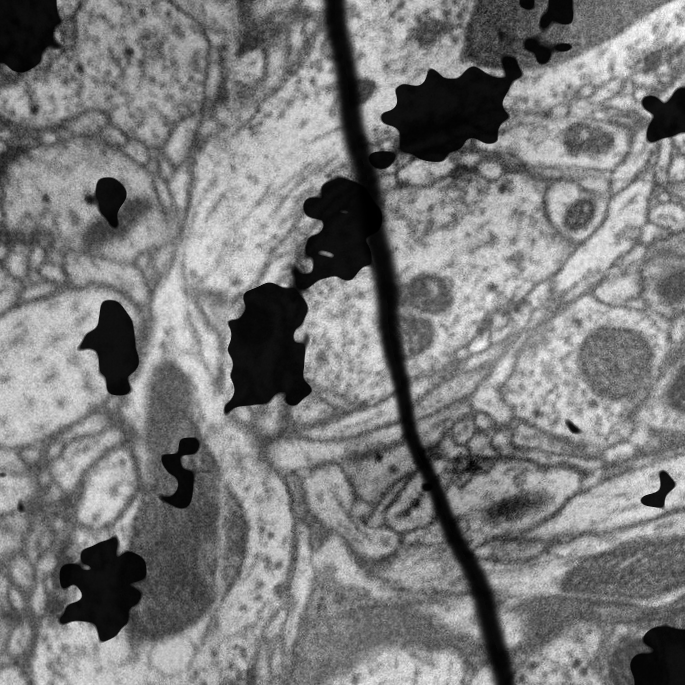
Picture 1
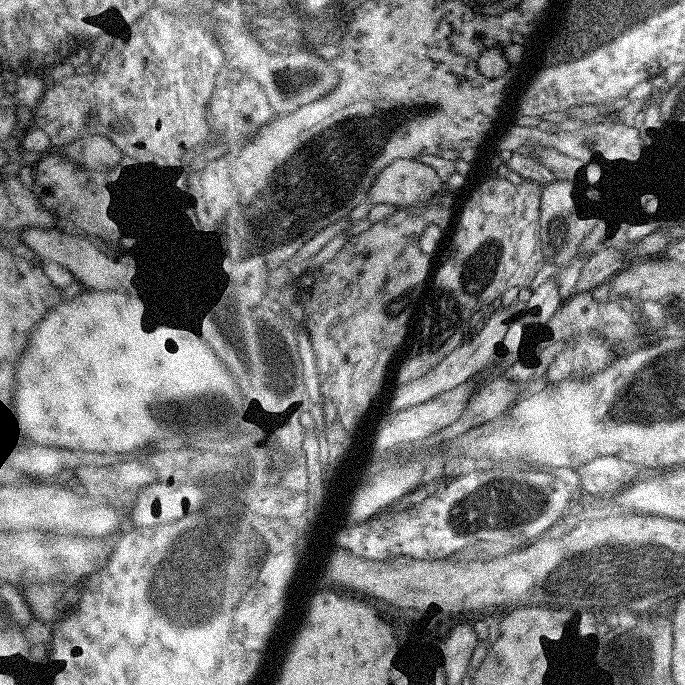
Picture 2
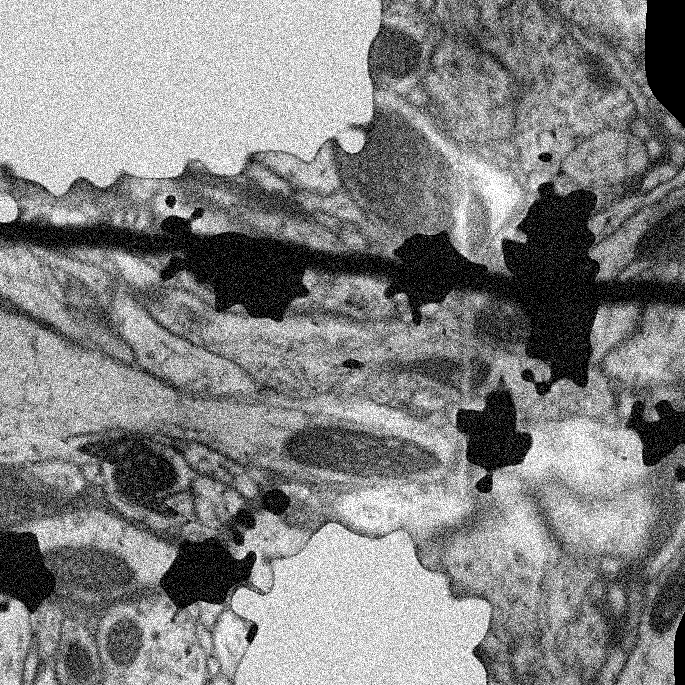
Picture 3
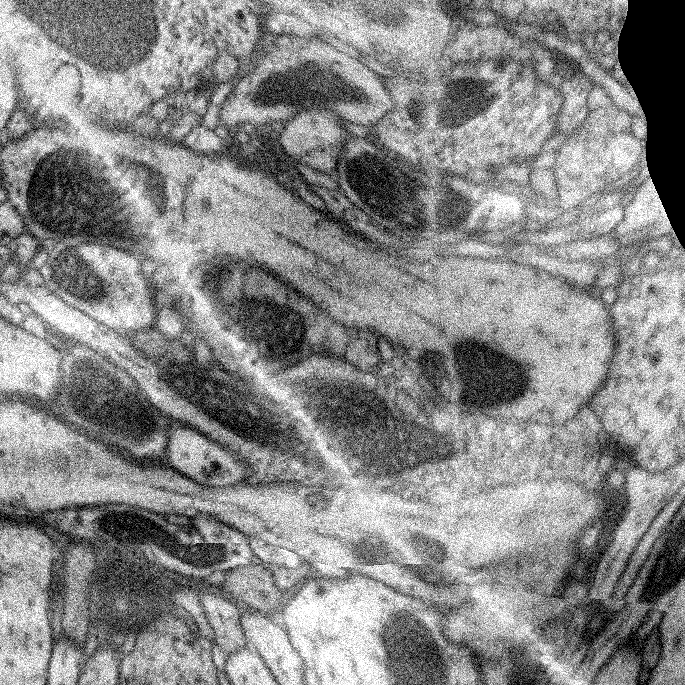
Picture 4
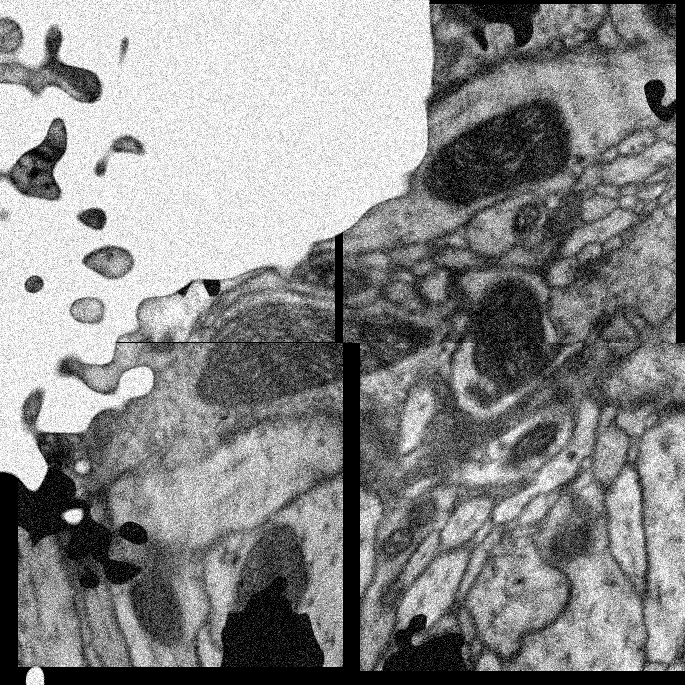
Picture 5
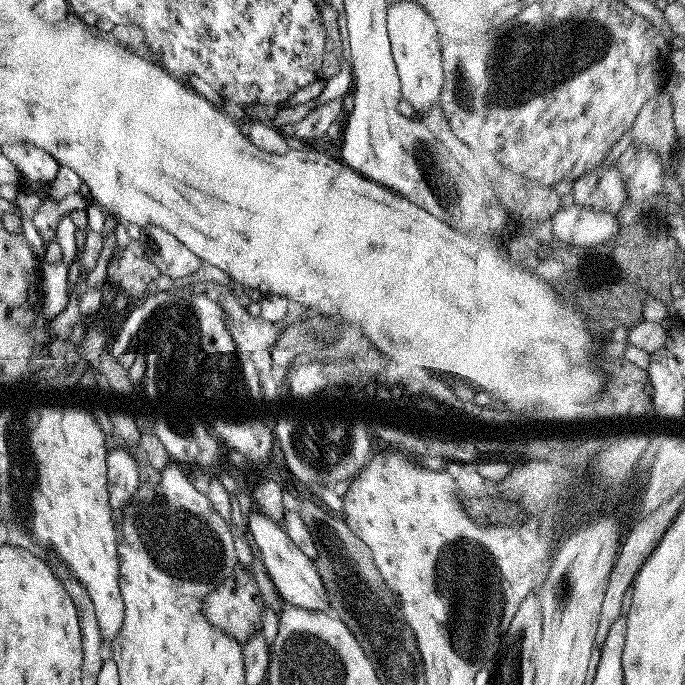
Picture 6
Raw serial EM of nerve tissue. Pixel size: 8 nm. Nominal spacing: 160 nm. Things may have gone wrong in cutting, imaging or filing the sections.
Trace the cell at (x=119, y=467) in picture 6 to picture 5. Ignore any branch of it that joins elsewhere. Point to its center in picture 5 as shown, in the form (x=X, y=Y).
(x=622, y=498)

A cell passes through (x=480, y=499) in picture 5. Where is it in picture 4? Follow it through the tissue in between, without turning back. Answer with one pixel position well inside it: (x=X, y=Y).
(x=223, y=616)

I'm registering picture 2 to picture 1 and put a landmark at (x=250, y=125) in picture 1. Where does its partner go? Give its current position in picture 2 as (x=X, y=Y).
(x=251, y=150)

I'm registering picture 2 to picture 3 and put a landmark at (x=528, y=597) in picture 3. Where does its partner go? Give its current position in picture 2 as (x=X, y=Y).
(x=152, y=642)

